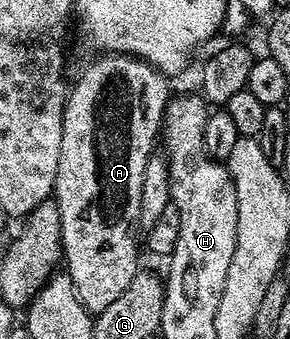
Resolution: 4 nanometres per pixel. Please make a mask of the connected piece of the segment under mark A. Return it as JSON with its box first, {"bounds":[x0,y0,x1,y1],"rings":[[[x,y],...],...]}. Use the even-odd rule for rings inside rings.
{"bounds":[54,54,170,314],"rings":[[[100,54],[97,60],[92,60],[80,72],[76,85],[71,85],[66,96],[64,105],[64,121],[62,122],[62,150],[58,154],[58,174],[56,175],[56,186],[54,189],[54,203],[60,211],[60,247],[62,249],[62,260],[68,268],[66,275],[74,282],[74,290],[82,302],[82,306],[90,314],[97,314],[106,310],[110,302],[117,301],[126,291],[138,271],[136,265],[136,232],[140,222],[140,207],[142,206],[142,174],[146,170],[148,157],[153,155],[152,143],[156,135],[161,135],[164,122],[164,111],[170,99],[168,92],[169,77],[144,60],[138,60],[135,56],[123,54]]]}

